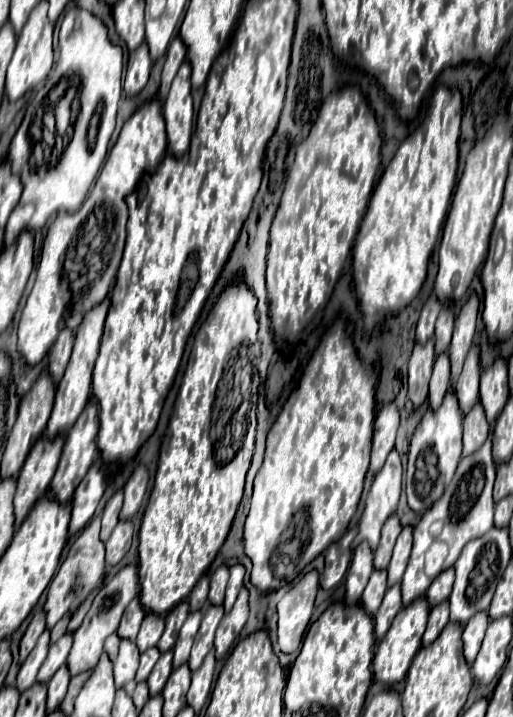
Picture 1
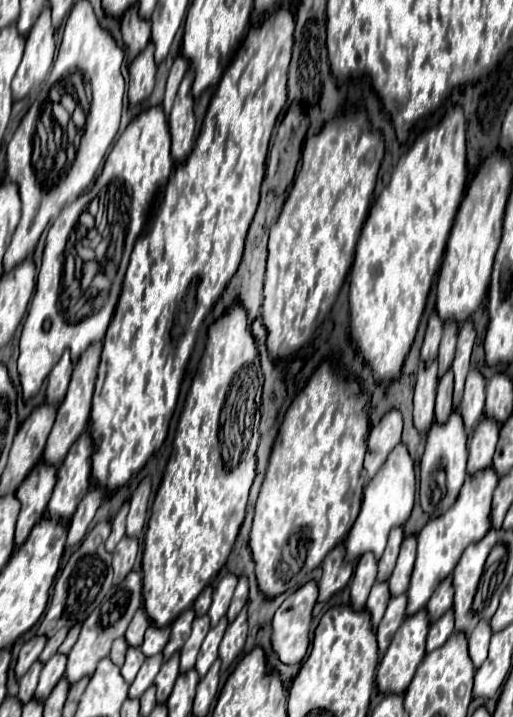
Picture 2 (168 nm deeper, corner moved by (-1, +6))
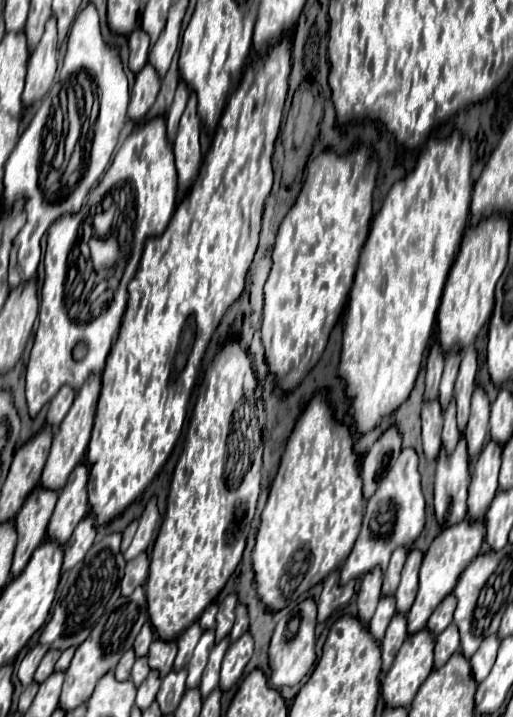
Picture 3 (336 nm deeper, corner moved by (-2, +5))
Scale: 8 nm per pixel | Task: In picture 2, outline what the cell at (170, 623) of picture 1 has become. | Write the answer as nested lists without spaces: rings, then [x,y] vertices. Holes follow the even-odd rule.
[[[188,608],[186,612],[182,612],[176,622],[172,624],[172,634],[170,634],[170,642],[166,644],[164,648],[164,660],[168,660],[174,652],[178,652],[184,642],[188,640],[190,636],[190,630],[192,630],[192,620],[194,620],[194,610]]]

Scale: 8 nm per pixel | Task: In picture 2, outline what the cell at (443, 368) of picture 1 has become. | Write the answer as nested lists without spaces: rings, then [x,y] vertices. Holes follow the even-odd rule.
[[[446,372],[446,376],[438,382],[438,394],[436,394],[436,422],[446,424],[448,416],[452,414],[452,372]]]

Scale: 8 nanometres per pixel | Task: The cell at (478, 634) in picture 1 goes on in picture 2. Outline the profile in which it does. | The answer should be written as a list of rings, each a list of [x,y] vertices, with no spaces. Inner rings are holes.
[[[480,622],[478,628],[474,628],[474,632],[468,638],[468,650],[470,650],[470,658],[474,662],[476,668],[480,668],[484,664],[484,660],[488,658],[488,644],[492,638],[492,628],[488,622]]]

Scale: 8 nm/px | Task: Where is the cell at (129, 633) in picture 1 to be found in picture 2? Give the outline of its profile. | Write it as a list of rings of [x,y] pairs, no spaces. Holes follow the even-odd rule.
[[[140,608],[140,610],[136,612],[136,616],[134,616],[134,620],[130,622],[128,630],[126,630],[126,642],[128,642],[130,646],[134,646],[134,648],[142,646],[144,632],[148,630],[148,626],[150,626],[150,618],[146,616],[144,608]]]

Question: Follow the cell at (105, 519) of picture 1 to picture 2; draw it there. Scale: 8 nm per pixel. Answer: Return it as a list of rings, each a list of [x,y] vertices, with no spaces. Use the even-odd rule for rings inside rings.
[[[124,504],[122,508],[120,508],[120,512],[116,514],[116,518],[112,520],[112,534],[110,534],[110,538],[106,540],[106,550],[108,552],[114,552],[114,548],[116,548],[116,544],[124,538],[124,534],[126,534],[126,514],[128,514],[128,504]]]

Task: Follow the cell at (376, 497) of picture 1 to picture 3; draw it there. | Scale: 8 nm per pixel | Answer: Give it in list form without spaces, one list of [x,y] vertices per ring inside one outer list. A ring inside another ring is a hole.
[[[403,449],[397,463],[391,467],[391,471],[385,475],[385,479],[373,493],[373,497],[367,501],[361,533],[341,567],[341,583],[347,583],[349,579],[361,579],[367,571],[371,571],[377,565],[385,571],[393,549],[399,545],[409,549],[413,541],[419,537],[423,525],[425,499],[421,493],[421,477],[417,471],[417,453],[413,449]]]

